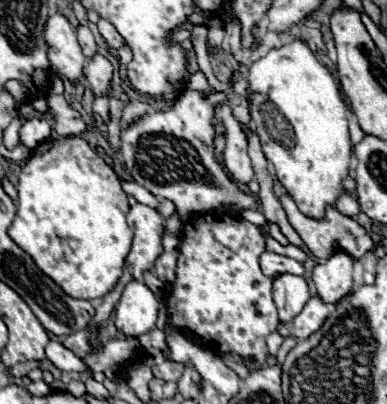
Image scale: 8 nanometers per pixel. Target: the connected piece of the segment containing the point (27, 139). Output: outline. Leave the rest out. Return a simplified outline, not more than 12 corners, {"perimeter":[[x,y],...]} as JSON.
{"perimeter":[[42,117],[28,119],[20,129],[20,141],[36,149],[52,133]]}

